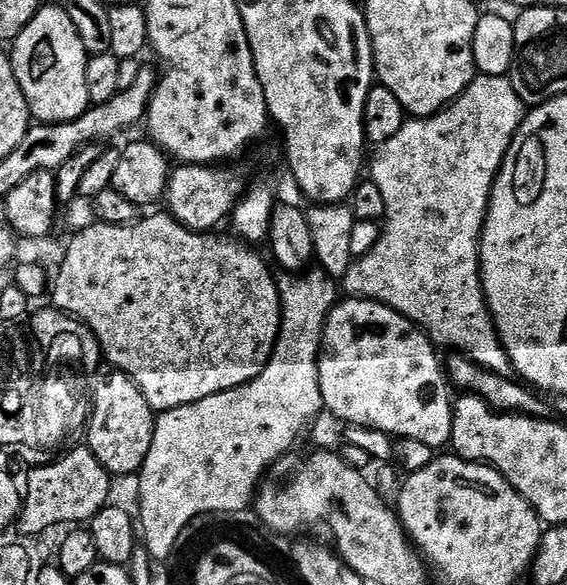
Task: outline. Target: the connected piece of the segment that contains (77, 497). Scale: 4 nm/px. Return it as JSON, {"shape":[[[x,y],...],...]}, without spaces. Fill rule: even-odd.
{"shape":[[[83,445],[69,452],[64,459],[48,467],[39,467],[32,473],[27,487],[25,483],[25,506],[21,511],[21,523],[31,531],[55,527],[58,523],[86,524],[108,506],[112,486],[113,476],[103,467],[90,446]]]}

